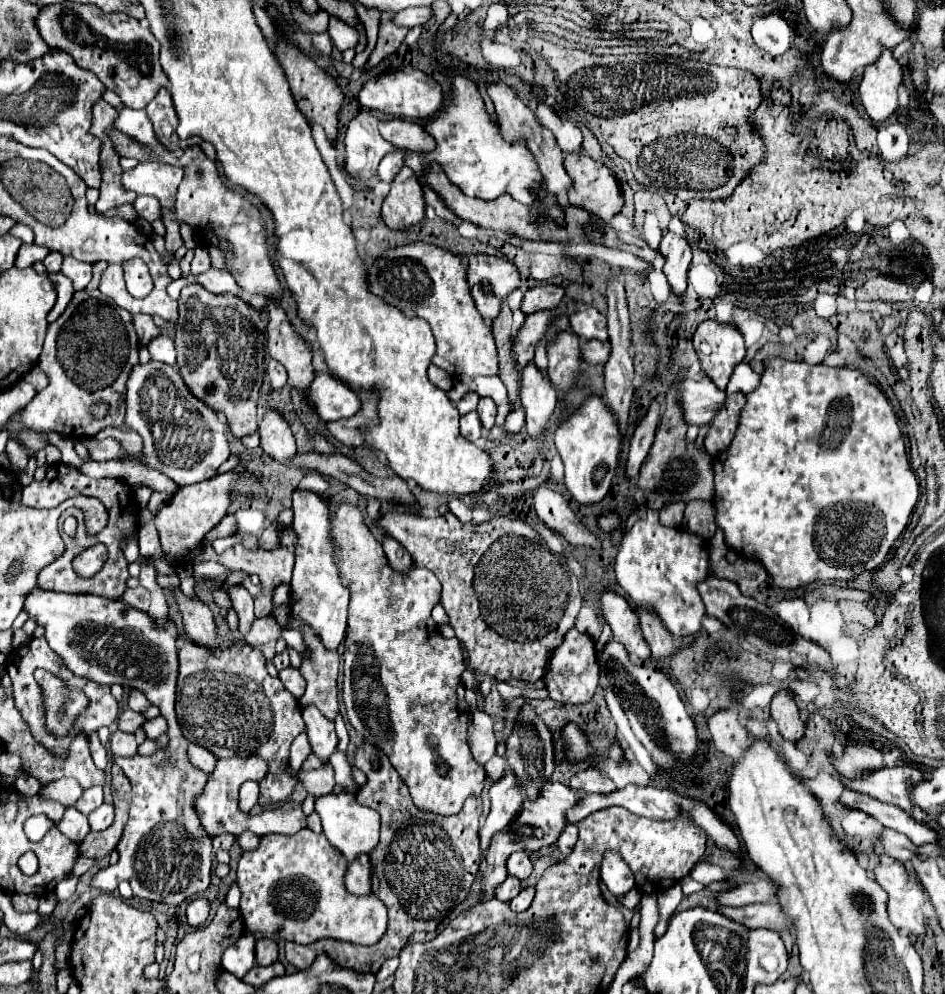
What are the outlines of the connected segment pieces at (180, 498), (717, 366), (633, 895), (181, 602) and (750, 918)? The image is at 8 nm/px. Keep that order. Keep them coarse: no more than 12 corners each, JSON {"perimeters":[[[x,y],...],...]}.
{"perimeters":[[[246,469],[184,485],[156,515],[162,549],[186,559],[230,507]],[[704,321],[692,337],[702,371],[726,389],[744,359],[734,325]],[[638,887],[618,899],[626,909],[634,909],[640,903],[642,891]],[[174,587],[186,635],[216,651],[216,623],[208,605]],[[777,900],[718,913],[750,929],[790,929]]]}

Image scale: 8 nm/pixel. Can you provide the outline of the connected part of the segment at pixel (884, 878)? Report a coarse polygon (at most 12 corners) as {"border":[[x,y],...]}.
{"border":[[880,863],[874,879],[888,893],[890,921],[924,937],[924,891],[904,863]]}

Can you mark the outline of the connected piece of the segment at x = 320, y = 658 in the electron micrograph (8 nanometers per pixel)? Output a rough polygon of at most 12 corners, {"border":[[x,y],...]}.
{"border":[[290,619],[312,651],[300,673],[308,683],[302,707],[338,715],[340,655],[326,649],[310,627]]}

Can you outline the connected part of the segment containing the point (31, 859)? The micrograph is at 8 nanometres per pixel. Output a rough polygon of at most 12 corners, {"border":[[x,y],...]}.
{"border":[[34,853],[22,855],[18,867],[30,876],[38,870],[38,857]]}

